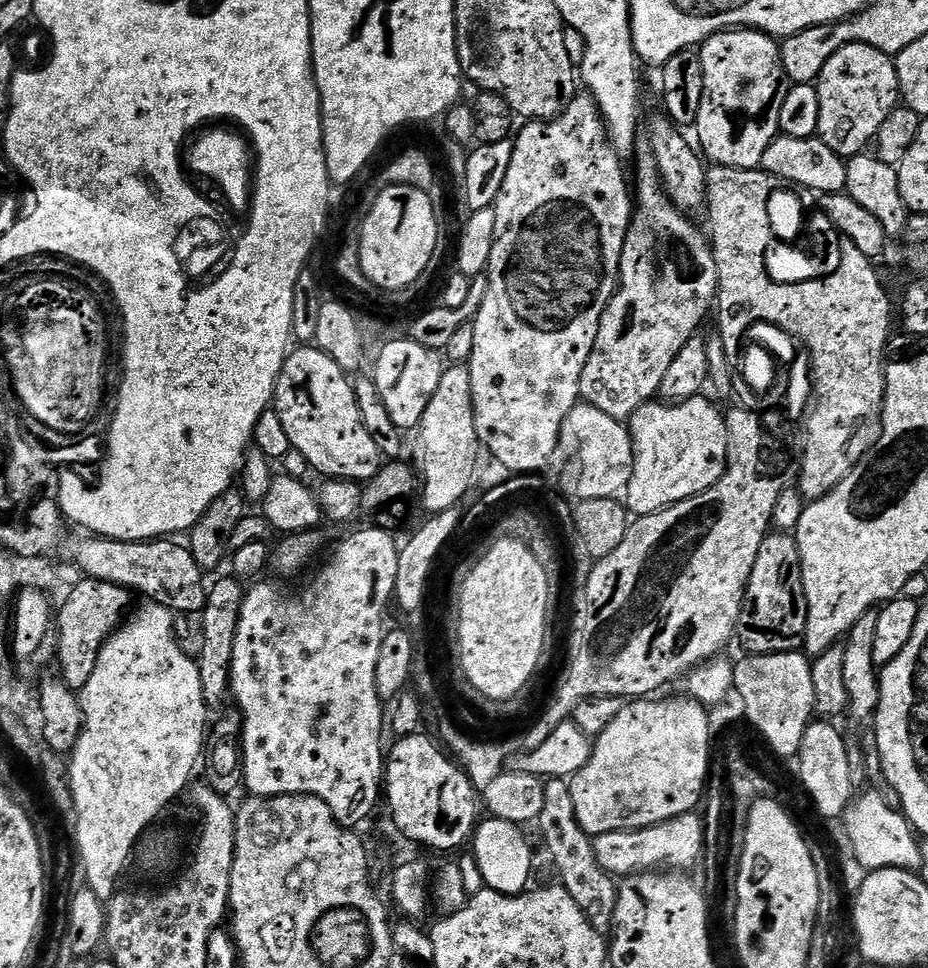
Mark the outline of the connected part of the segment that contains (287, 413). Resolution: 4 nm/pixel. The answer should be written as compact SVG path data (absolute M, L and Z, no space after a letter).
M300 346L289 351L284 359L280 377L276 383L274 411L281 419L282 427L289 435L291 447L304 455L304 460L312 468L317 468L324 478L343 482L367 482L374 479L382 467L381 445L376 443L370 430L366 430L360 407L356 401L356 389L349 373L344 372L321 348Z

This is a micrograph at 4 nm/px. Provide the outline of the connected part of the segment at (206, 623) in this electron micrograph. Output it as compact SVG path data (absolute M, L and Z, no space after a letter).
M232 576L222 578L211 583L207 593L204 609L200 614L202 640L200 642L200 656L196 661L199 666L199 677L202 680L203 701L210 712L220 709L230 692L231 664L233 660L234 634L237 632L238 614L241 612L243 587Z

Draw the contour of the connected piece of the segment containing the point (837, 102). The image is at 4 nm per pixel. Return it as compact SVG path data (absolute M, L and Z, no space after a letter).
M847 44L822 66L822 74L816 84L818 90L818 136L830 150L845 158L856 158L864 151L863 148L875 141L882 122L898 106L901 99L900 83L896 73L896 62L882 50L874 50L874 46L865 44Z

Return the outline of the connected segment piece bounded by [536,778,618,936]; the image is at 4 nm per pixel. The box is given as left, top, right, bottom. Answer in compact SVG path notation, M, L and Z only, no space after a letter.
M562 778L549 779L544 785L543 806L536 821L544 833L544 840L552 862L564 887L597 933L607 935L613 925L613 912L618 899L615 879L601 870L593 852L591 837L585 834L576 818L571 785Z

